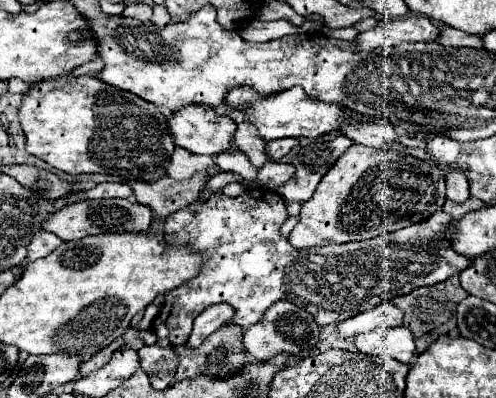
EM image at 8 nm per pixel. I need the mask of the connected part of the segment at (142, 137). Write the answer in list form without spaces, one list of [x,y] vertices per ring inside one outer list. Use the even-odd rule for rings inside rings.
[[[60,75],[34,83],[22,95],[18,117],[26,135],[26,151],[70,175],[108,173],[124,179],[136,177],[144,181],[156,181],[158,177],[166,175],[166,163],[174,151],[168,121],[156,105],[140,99],[130,91],[112,87],[94,75]]]

